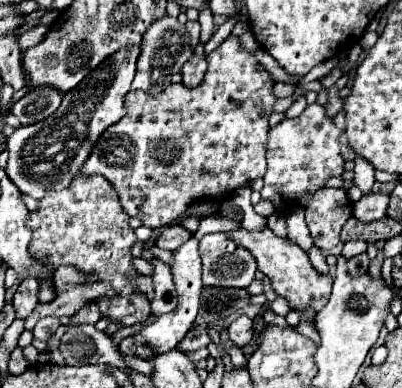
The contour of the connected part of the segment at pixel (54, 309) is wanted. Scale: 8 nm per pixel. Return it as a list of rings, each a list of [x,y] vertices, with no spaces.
[[[87,282],[83,286],[77,286],[69,292],[59,292],[53,302],[49,304],[37,304],[37,308],[25,318],[25,328],[33,330],[37,320],[45,316],[73,316],[79,308],[83,308],[87,302],[99,298],[99,296],[113,296],[113,288],[105,286],[105,282]]]

